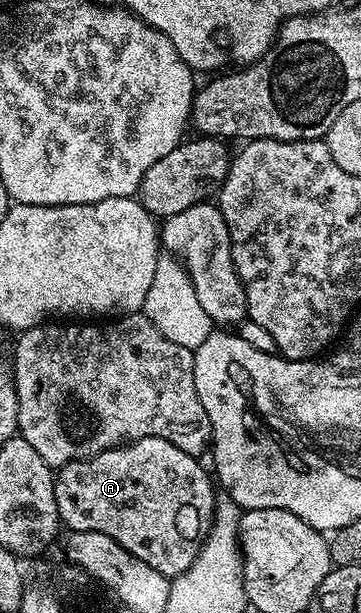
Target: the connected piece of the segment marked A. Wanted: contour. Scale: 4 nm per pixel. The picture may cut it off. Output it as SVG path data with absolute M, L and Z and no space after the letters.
M144 438L116 446L114 450L102 450L94 458L69 462L56 471L53 480L62 523L70 526L68 529L73 532L103 532L103 536L111 536L111 540L123 544L131 556L143 560L143 564L151 564L151 568L164 578L178 578L195 564L195 556L199 556L199 548L205 543L215 505L210 471L205 471L197 462L200 461L194 455L183 452L183 448L175 448L175 444L162 438Z

